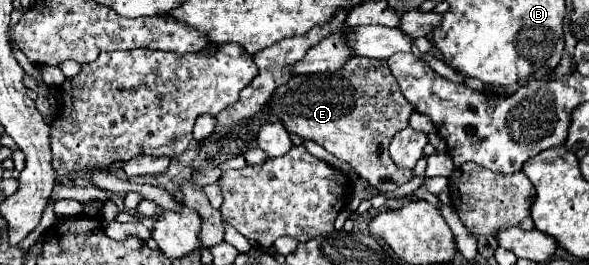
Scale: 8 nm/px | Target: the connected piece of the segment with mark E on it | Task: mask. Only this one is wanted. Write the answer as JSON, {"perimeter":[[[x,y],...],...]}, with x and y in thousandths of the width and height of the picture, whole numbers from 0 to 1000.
{"perimeter":[[[596,219],[589,242],[562,279],[535,287],[535,279],[504,279],[487,317],[474,325],[460,377],[457,408],[474,445],[474,460],[497,506],[504,506],[514,528],[531,528],[542,551],[548,551],[559,581],[576,596],[579,611],[589,611],[613,672],[626,679],[640,717],[647,725],[667,725],[674,702],[691,687],[701,649],[677,634],[657,558],[664,543],[664,521],[681,498],[694,468],[698,438],[698,392],[688,377],[688,362],[677,340],[674,302],[667,294],[664,264],[657,257],[657,226],[637,226],[637,219]]]}

